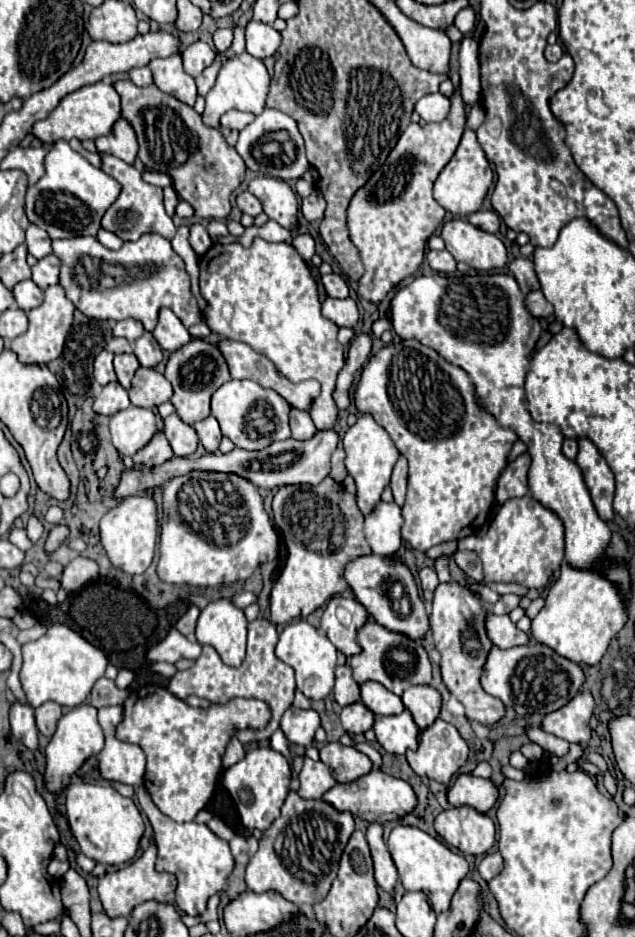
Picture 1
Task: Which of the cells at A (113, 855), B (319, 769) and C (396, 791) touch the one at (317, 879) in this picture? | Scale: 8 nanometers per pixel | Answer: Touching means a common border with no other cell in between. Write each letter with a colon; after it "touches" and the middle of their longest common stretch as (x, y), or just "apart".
A: apart
B: touches (305, 798)
C: touches (335, 808)

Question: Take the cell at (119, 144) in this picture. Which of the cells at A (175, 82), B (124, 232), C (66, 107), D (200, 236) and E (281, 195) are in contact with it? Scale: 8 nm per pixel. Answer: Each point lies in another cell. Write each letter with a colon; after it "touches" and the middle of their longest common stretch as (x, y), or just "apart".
A: apart
B: touches (118, 157)
C: touches (110, 130)
D: apart
E: apart

